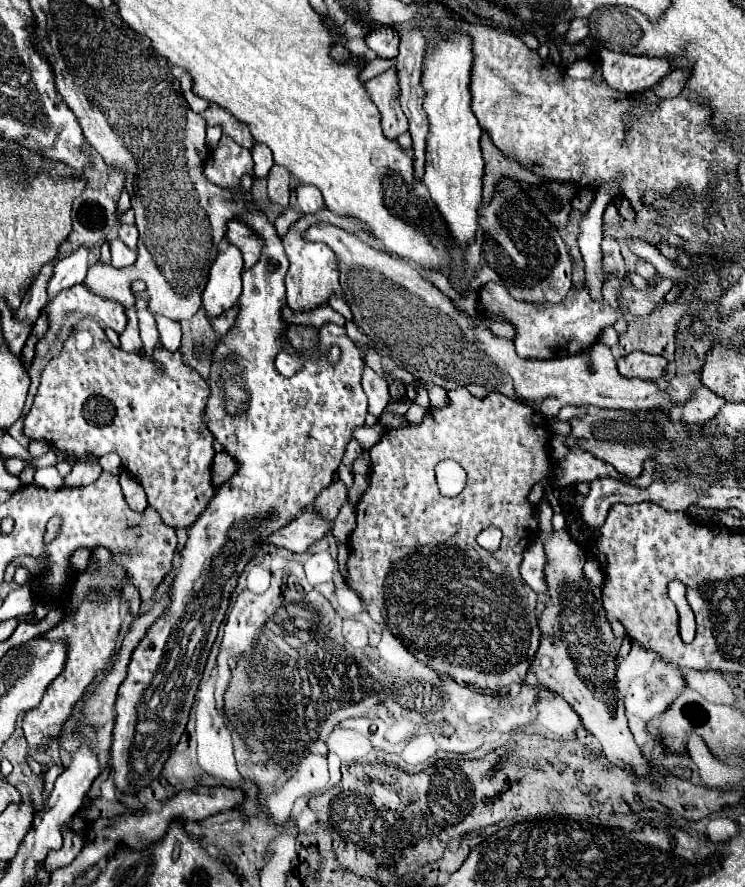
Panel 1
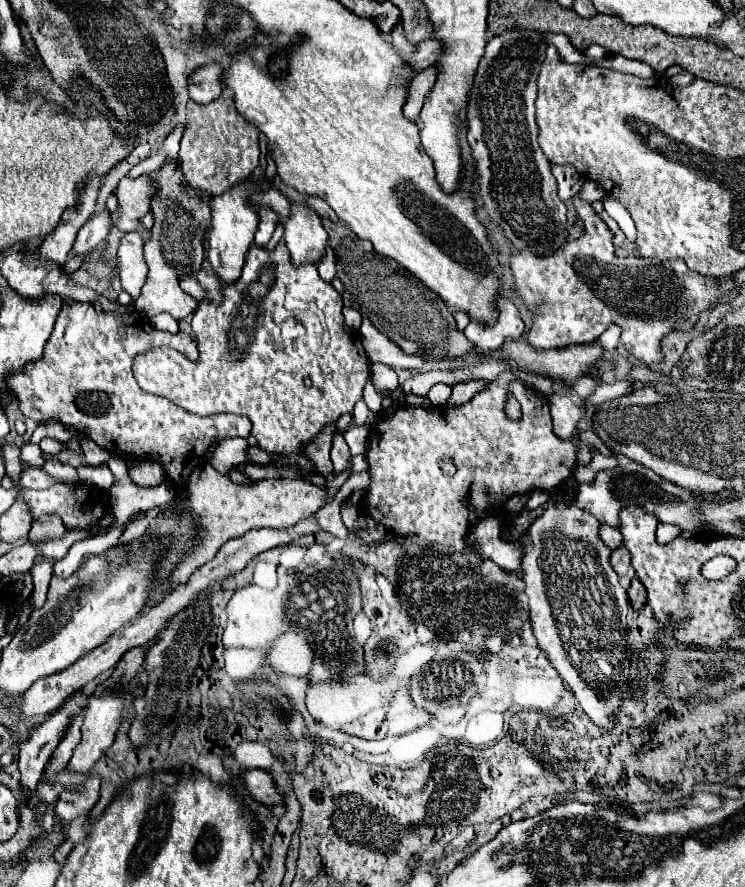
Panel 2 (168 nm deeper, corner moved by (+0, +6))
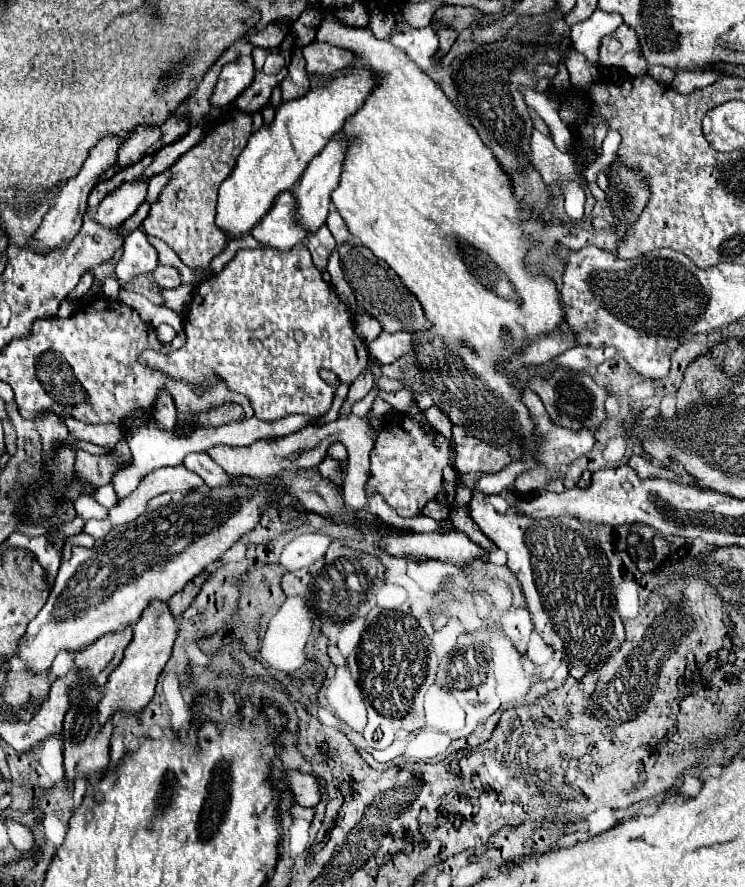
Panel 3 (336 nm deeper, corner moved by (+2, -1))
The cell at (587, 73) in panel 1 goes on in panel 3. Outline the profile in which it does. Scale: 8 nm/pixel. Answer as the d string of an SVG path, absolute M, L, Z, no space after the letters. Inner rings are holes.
M596 10L596 14L590 20L578 22L570 28L572 46L578 50L590 64L598 64L600 58L600 40L606 34L614 34L622 24L622 18L616 14L608 14L602 10Z

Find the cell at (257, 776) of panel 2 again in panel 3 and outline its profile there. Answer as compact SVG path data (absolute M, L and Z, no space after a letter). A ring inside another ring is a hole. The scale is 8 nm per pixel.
M290 770L284 776L284 782L298 806L316 806L322 798L320 784L312 774L302 774L298 770Z

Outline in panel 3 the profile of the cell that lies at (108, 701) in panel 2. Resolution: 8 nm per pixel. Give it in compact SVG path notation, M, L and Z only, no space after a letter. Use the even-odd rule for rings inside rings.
M152 604L146 610L146 616L134 624L134 638L130 646L124 652L122 662L114 672L110 674L110 680L104 686L102 700L98 702L98 722L104 726L108 720L112 720L116 714L138 714L154 696L154 688L158 682L158 676L172 654L172 644L176 640L178 622L172 618L168 604Z

